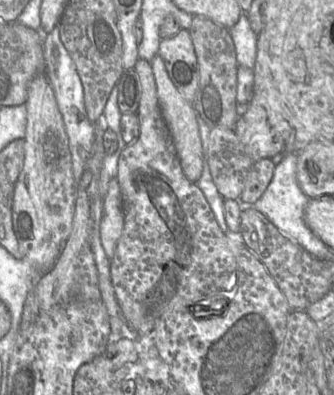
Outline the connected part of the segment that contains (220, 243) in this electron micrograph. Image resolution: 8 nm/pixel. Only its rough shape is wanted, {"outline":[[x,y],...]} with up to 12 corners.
{"outline":[[151,63],[118,161],[110,273],[130,336],[223,310],[242,235],[185,176]]}

